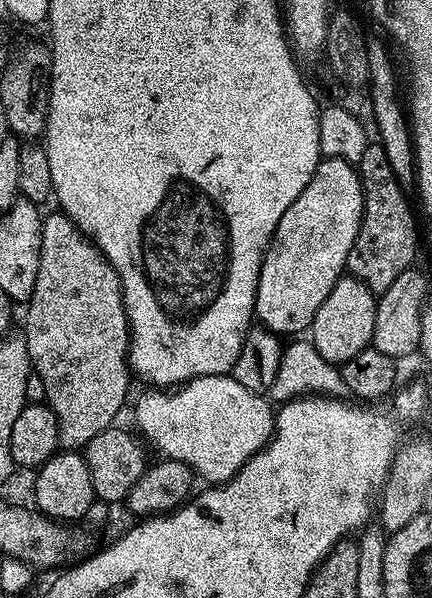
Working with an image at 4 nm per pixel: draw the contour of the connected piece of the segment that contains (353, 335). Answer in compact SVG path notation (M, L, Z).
M342 275L335 282L331 294L323 298L323 306L319 306L313 319L311 341L315 349L331 364L346 364L348 360L355 358L355 354L372 345L376 309L377 296L374 292L354 276Z

